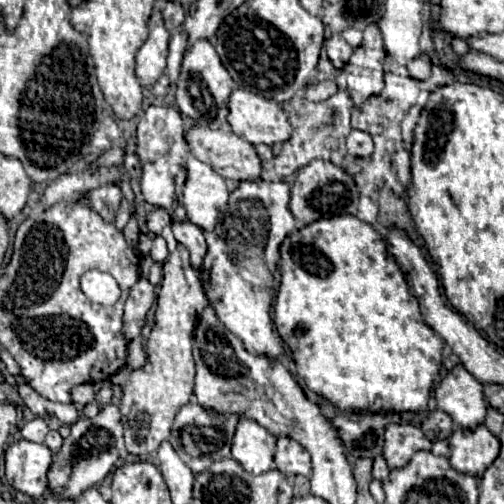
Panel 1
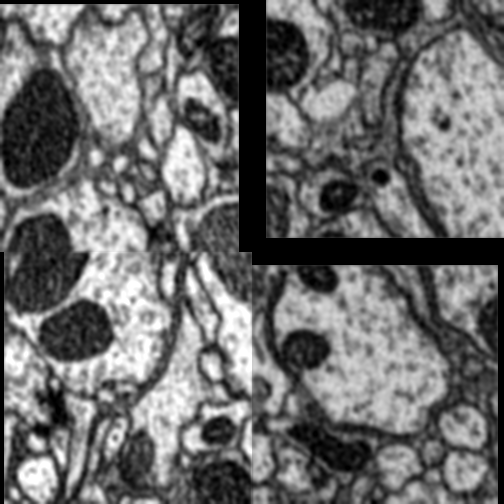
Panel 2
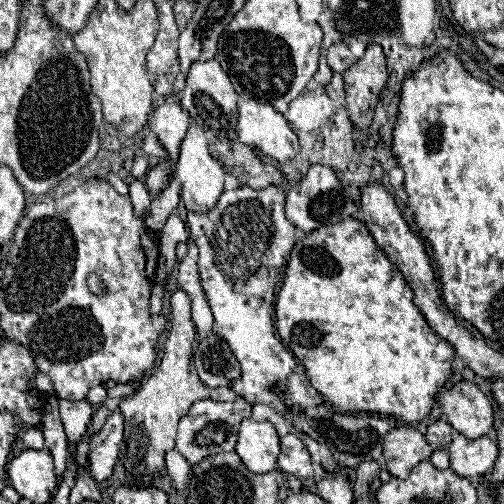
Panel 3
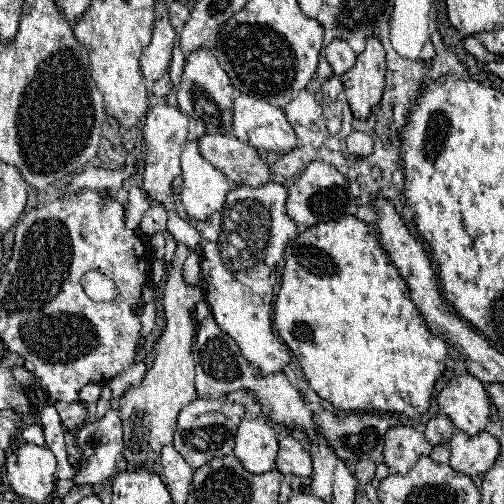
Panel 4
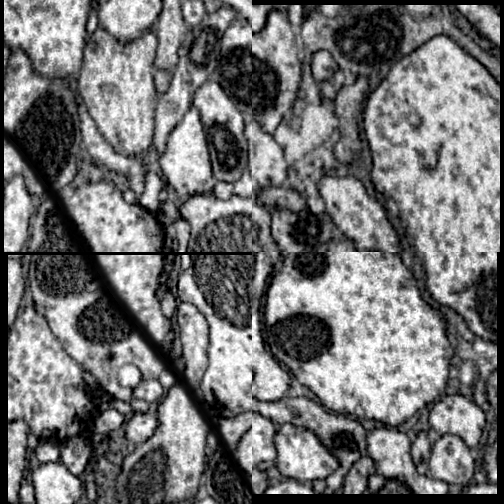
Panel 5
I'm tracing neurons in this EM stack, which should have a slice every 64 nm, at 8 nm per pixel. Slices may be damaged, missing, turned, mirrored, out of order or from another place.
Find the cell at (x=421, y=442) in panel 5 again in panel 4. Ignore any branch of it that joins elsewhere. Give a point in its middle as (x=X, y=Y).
(x=439, y=431)

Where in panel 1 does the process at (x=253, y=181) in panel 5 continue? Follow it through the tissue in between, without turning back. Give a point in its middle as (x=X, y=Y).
(x=260, y=121)

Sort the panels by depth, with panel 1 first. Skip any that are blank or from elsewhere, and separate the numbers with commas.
1, 4, 3, 2, 5

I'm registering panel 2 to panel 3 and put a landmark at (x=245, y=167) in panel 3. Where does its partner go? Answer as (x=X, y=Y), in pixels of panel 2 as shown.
(x=231, y=171)

